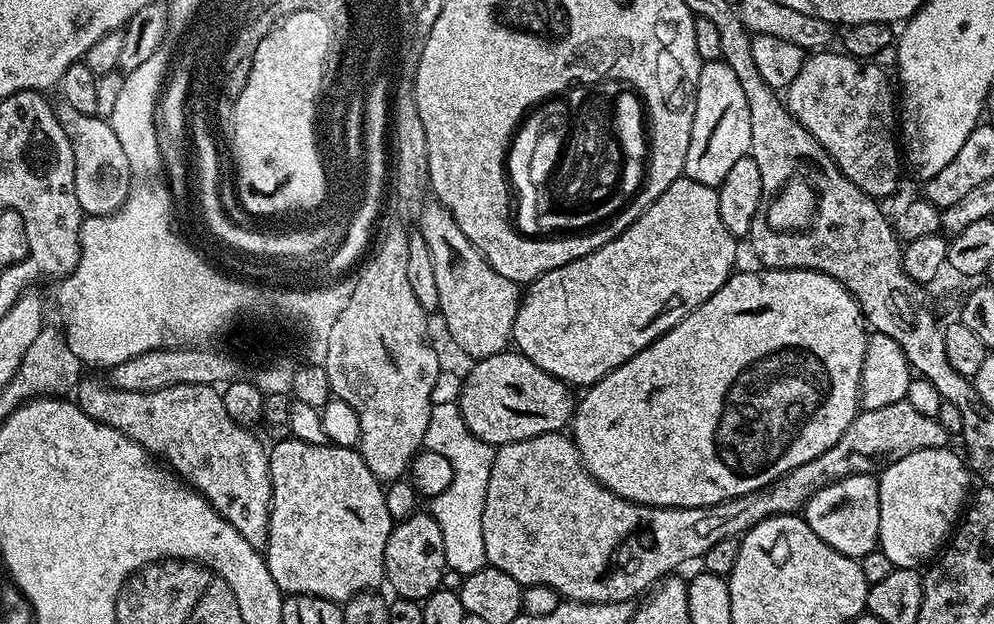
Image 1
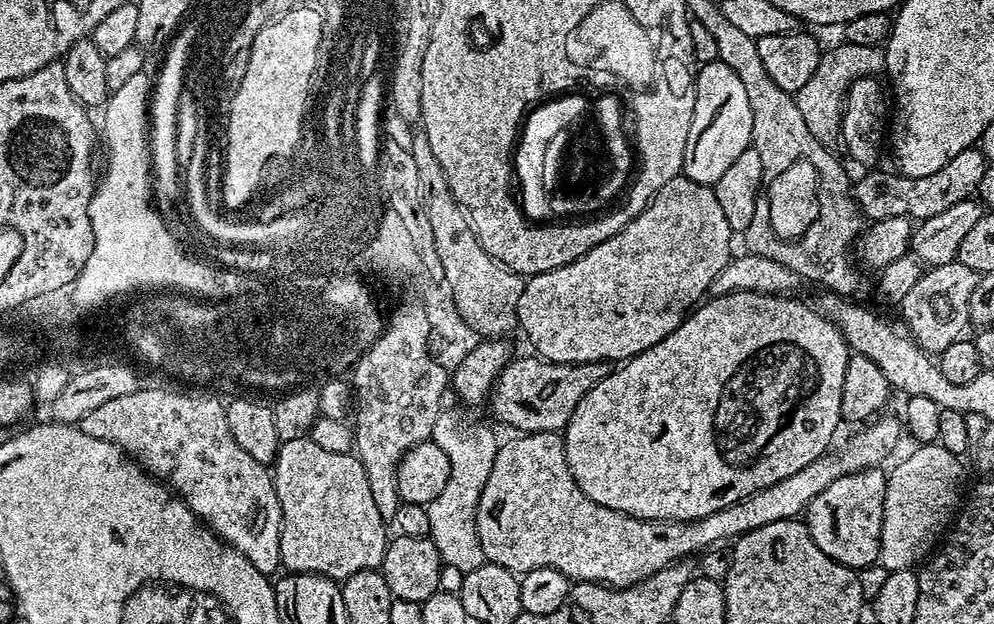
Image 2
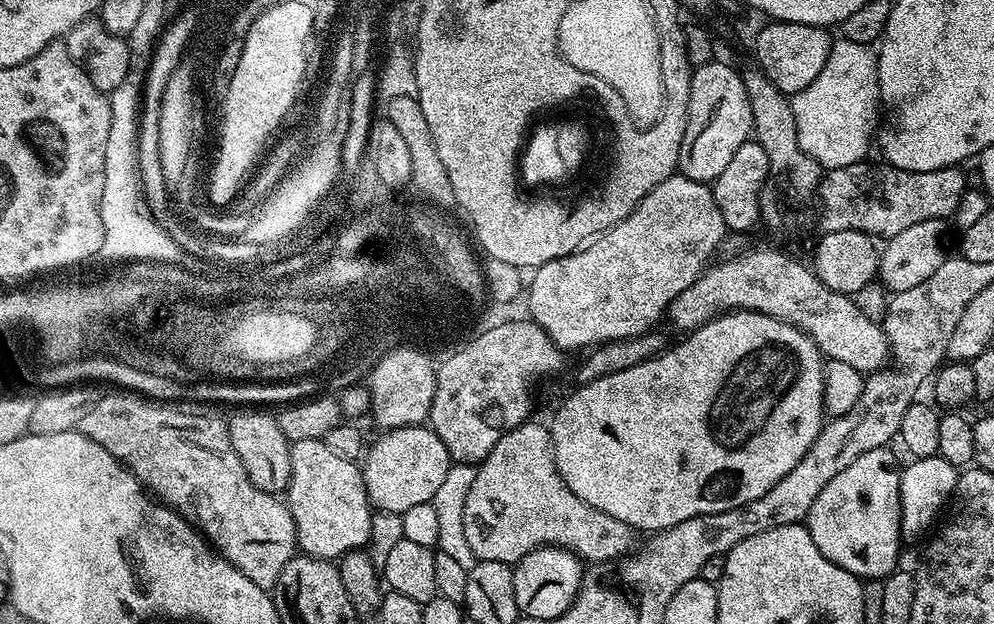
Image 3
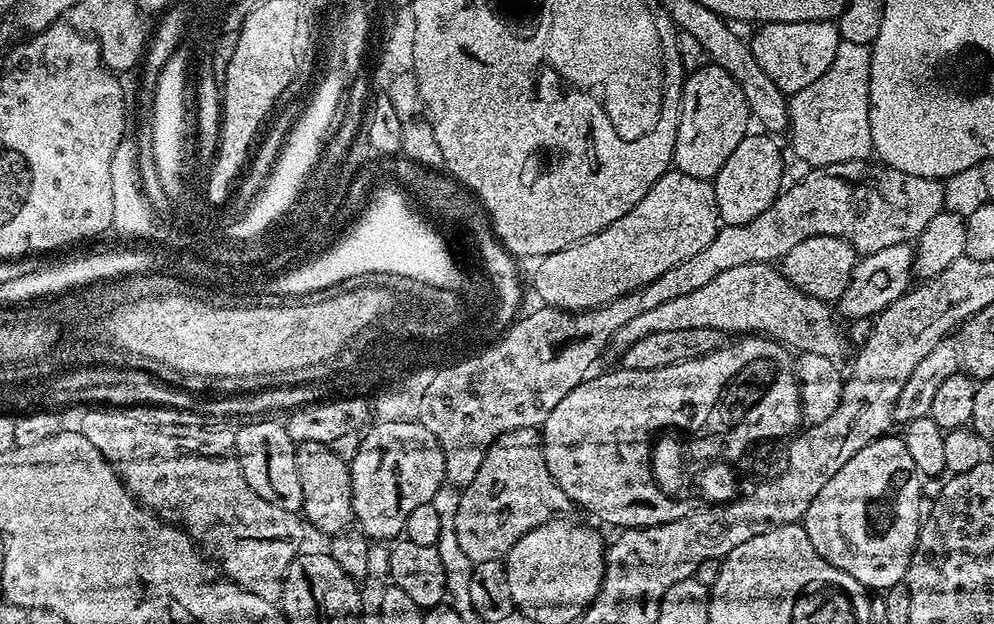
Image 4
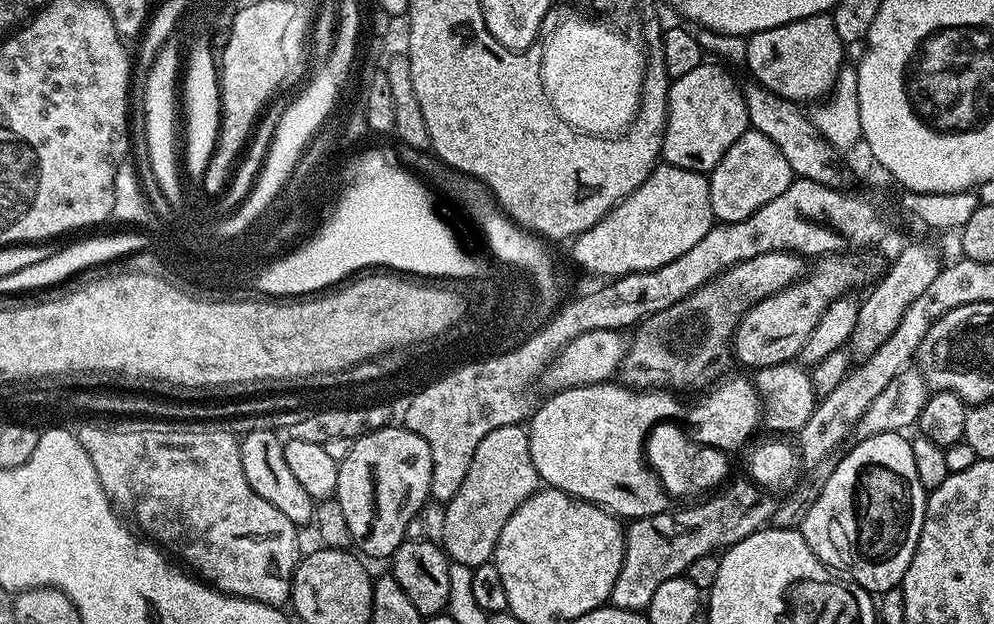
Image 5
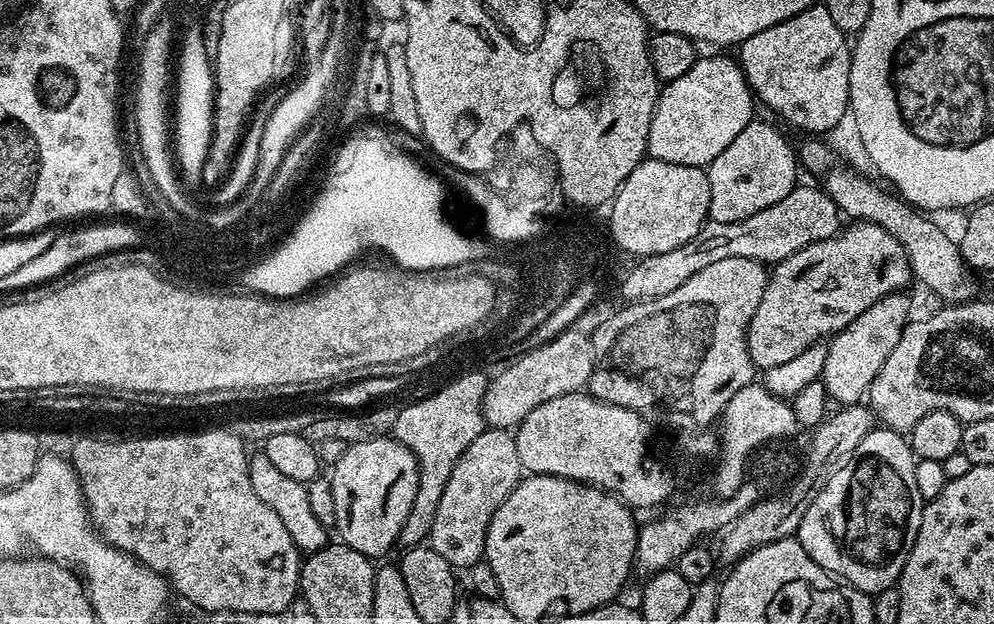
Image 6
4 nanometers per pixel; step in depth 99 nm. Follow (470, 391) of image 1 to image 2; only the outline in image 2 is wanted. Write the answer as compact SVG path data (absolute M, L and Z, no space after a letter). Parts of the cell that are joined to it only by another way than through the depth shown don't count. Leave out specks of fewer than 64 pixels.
M535 354L517 355L508 361L492 385L490 405L492 412L504 424L516 428L517 433L525 432L558 432L570 422L570 414L574 414L574 406L582 402L582 398L602 378L612 373L613 365L606 360L586 362L585 364L555 364L542 360Z

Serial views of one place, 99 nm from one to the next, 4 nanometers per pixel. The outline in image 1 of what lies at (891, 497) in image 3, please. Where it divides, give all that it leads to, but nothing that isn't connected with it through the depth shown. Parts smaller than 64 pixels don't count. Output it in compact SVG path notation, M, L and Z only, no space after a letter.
M875 475L847 476L822 490L818 490L802 509L804 521L834 550L853 558L859 558L877 551L880 542L878 518L879 479Z

